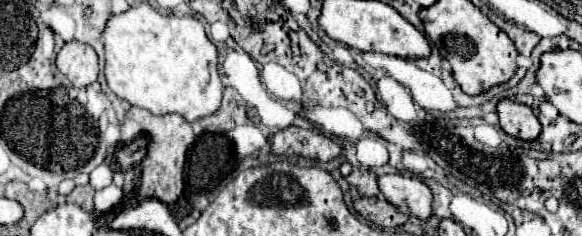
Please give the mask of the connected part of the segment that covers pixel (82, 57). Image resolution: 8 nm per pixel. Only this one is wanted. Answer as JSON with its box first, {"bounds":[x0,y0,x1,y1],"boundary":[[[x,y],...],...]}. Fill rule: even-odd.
{"bounds":[57,41,99,87],"boundary":[[[71,41],[65,43],[63,49],[57,55],[57,67],[63,75],[67,75],[67,79],[73,83],[73,87],[87,87],[91,83],[97,81],[99,75],[99,67],[97,67],[97,53],[93,51],[93,47],[79,43],[79,41]]]}

